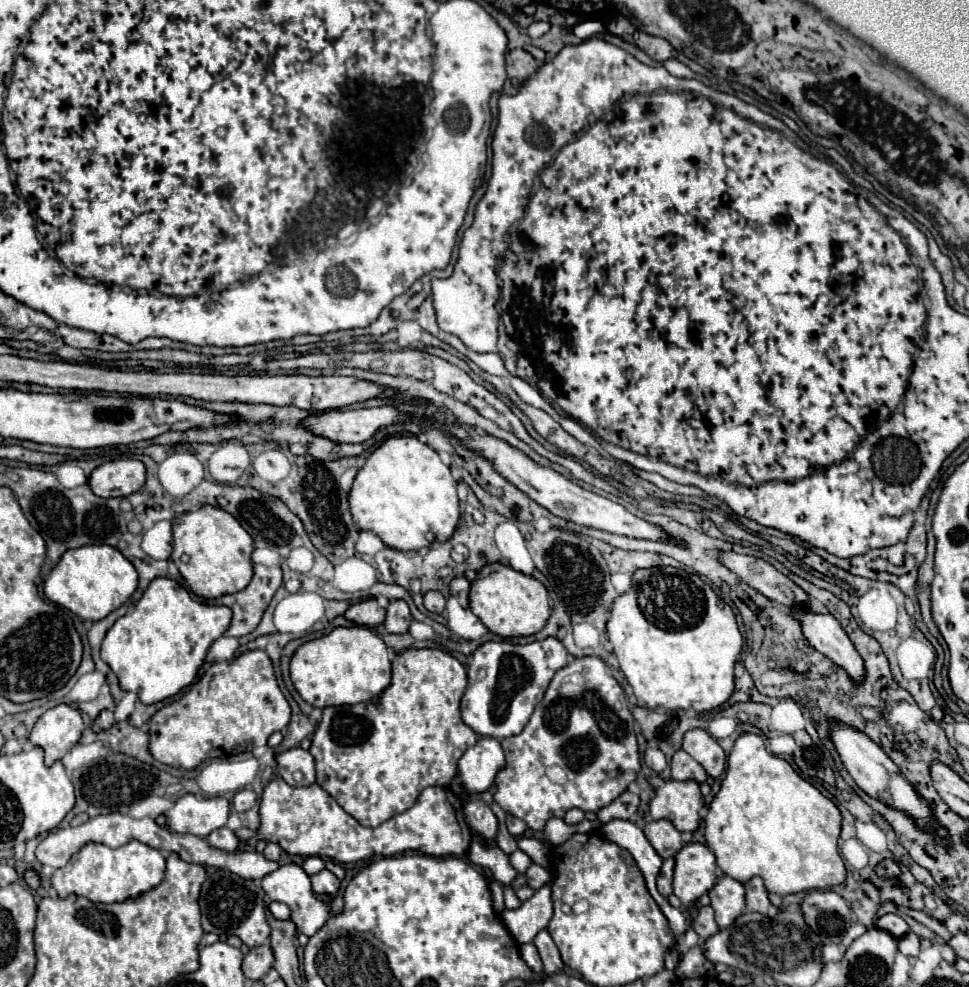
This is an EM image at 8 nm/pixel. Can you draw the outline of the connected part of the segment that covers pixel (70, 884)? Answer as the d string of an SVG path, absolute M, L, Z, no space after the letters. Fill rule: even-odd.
M132 840L120 848L108 848L104 844L88 842L80 852L72 856L72 860L64 868L58 868L52 874L52 886L60 898L76 894L92 902L112 904L136 898L156 888L156 884L160 884L164 878L164 868L166 868L164 856L138 840Z

